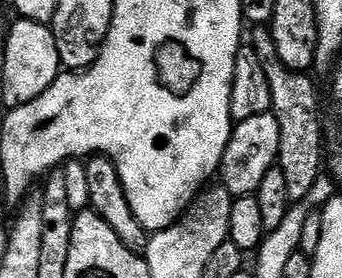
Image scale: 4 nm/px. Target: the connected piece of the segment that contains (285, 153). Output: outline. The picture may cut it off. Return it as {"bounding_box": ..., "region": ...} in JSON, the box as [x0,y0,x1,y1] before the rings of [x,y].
{"bounding_box":[250,27,326,202],"region":[[[256,27],[251,30],[250,48],[256,52],[266,71],[266,83],[270,83],[271,113],[278,119],[280,132],[280,160],[278,168],[286,175],[286,191],[289,202],[303,202],[310,189],[322,175],[320,164],[326,161],[324,133],[320,130],[320,97],[316,85],[308,73],[296,73],[278,59],[278,47],[272,38],[271,28]]]}

